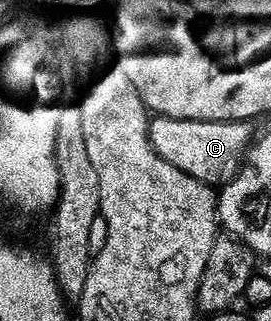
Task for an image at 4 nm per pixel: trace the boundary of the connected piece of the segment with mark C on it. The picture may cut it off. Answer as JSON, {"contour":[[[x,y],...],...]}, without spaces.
{"contour":[[[154,116],[149,123],[149,142],[154,151],[191,179],[221,187],[237,176],[255,140],[254,126],[247,121],[184,121]]]}

